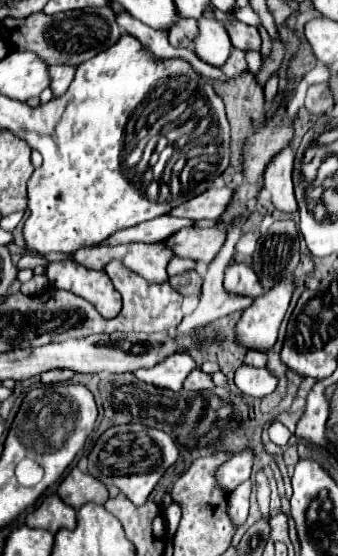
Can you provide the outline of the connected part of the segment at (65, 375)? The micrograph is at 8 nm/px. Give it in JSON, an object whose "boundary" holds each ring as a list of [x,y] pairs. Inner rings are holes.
{"boundary":[[[51,370],[41,374],[43,384],[57,384],[59,382],[69,382],[73,378],[73,370]]]}

